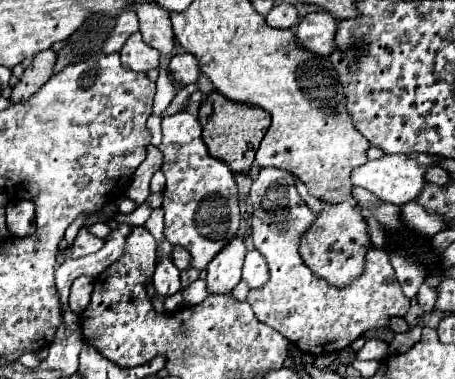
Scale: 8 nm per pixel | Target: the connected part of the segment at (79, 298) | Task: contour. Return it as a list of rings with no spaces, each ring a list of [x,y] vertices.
[[[78,276],[74,282],[72,282],[72,288],[70,288],[70,298],[68,298],[68,304],[70,304],[70,310],[80,316],[88,302],[90,302],[90,294],[92,294],[92,278],[90,276]]]

